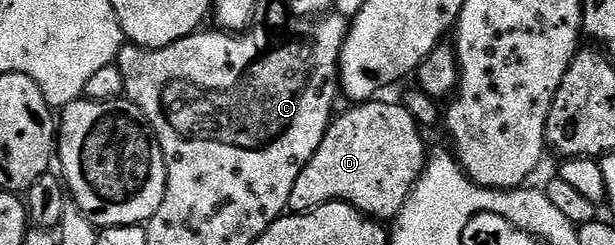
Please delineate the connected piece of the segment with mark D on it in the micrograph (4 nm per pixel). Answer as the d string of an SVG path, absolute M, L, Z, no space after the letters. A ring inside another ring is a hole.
M373 98L367 102L357 103L349 107L352 108L349 112L344 112L341 116L339 113L328 125L318 150L314 150L302 174L298 174L294 190L290 190L289 213L311 212L313 208L321 208L323 204L339 202L358 209L377 222L395 221L406 198L412 192L412 187L424 173L426 147L424 148L424 140L420 137L422 135L420 125L408 113L403 103L383 104L382 101L383 99Z

